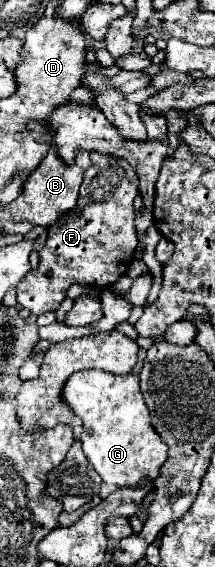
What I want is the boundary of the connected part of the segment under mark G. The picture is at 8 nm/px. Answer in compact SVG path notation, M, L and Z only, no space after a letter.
M79 370L67 380L63 400L83 420L83 452L103 478L99 496L105 500L119 488L155 482L167 460L167 444L151 424L151 412L139 388L137 374L111 374L103 370Z

